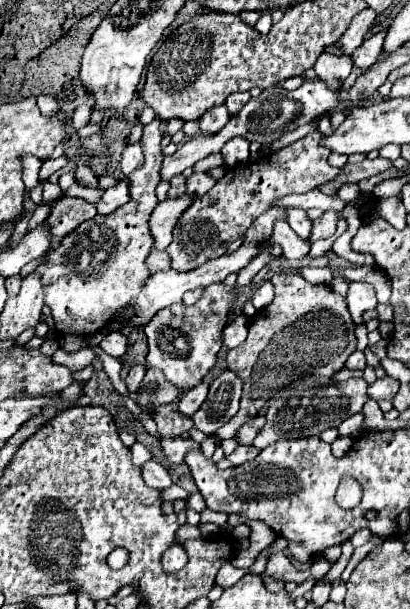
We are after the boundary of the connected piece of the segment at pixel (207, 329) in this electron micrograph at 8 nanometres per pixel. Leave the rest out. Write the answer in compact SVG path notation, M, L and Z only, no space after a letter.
M224 284L208 286L202 298L186 306L184 302L166 306L144 326L148 336L148 364L152 368L160 368L164 376L178 386L182 392L194 388L202 382L202 378L212 370L216 362L216 354L222 346L222 330L228 324L228 316L236 306L236 290L226 288Z

